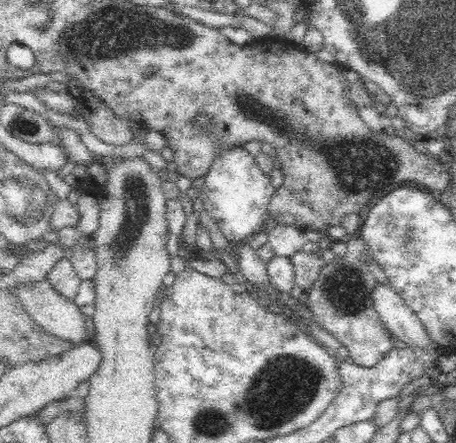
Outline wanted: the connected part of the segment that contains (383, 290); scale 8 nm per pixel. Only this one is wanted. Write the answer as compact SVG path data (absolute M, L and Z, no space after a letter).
M376 284L372 293L375 311L389 333L408 346L431 347L431 340L414 311L388 284Z

